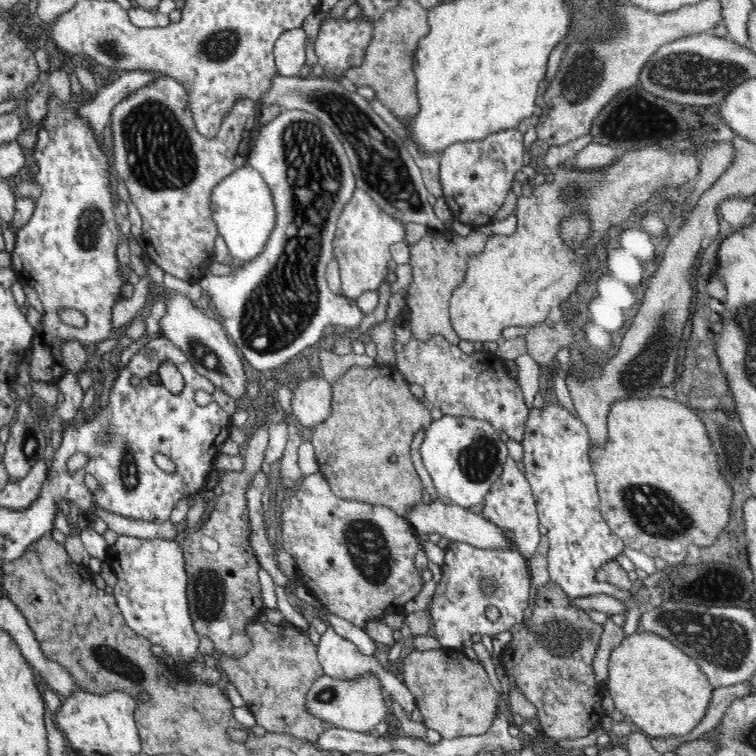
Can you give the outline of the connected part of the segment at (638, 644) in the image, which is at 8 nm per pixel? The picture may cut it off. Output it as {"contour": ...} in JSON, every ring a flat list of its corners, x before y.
{"contour":[[636,632,610,658,608,694,620,710,648,738,682,738,686,742,708,718,716,688,704,670,678,646,656,634]]}

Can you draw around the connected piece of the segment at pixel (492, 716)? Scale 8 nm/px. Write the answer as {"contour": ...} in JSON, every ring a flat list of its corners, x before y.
{"contour":[[426,650,402,660,400,678,418,702,418,710,426,726,442,734,446,740,482,736,490,732,498,720,498,694,486,676,484,666,472,662,464,652,454,650]]}

